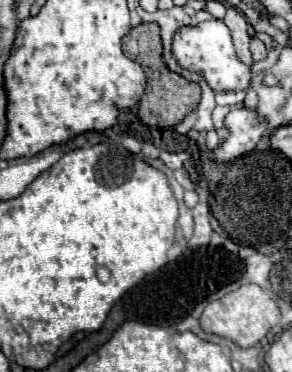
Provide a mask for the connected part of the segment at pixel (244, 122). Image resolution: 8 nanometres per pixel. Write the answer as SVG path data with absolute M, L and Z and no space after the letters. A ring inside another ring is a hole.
M236 109L226 117L226 127L230 137L220 143L214 151L216 163L226 163L236 159L242 153L248 153L256 147L258 135L264 131L264 119L248 109Z

